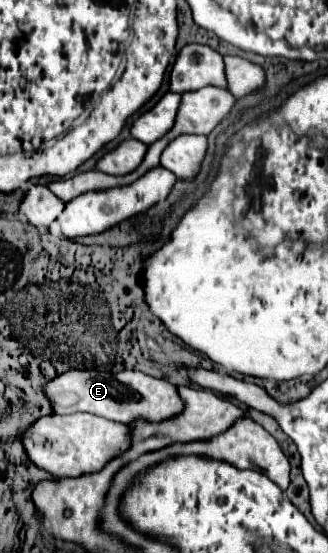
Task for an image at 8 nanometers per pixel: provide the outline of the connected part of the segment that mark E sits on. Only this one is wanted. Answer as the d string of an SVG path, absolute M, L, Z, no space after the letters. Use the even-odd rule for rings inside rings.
M68 369L58 377L50 379L42 387L48 397L52 411L58 415L70 413L92 413L116 423L130 423L136 417L148 421L162 421L182 411L182 401L172 383L164 379L154 379L140 371L96 371L96 369Z

